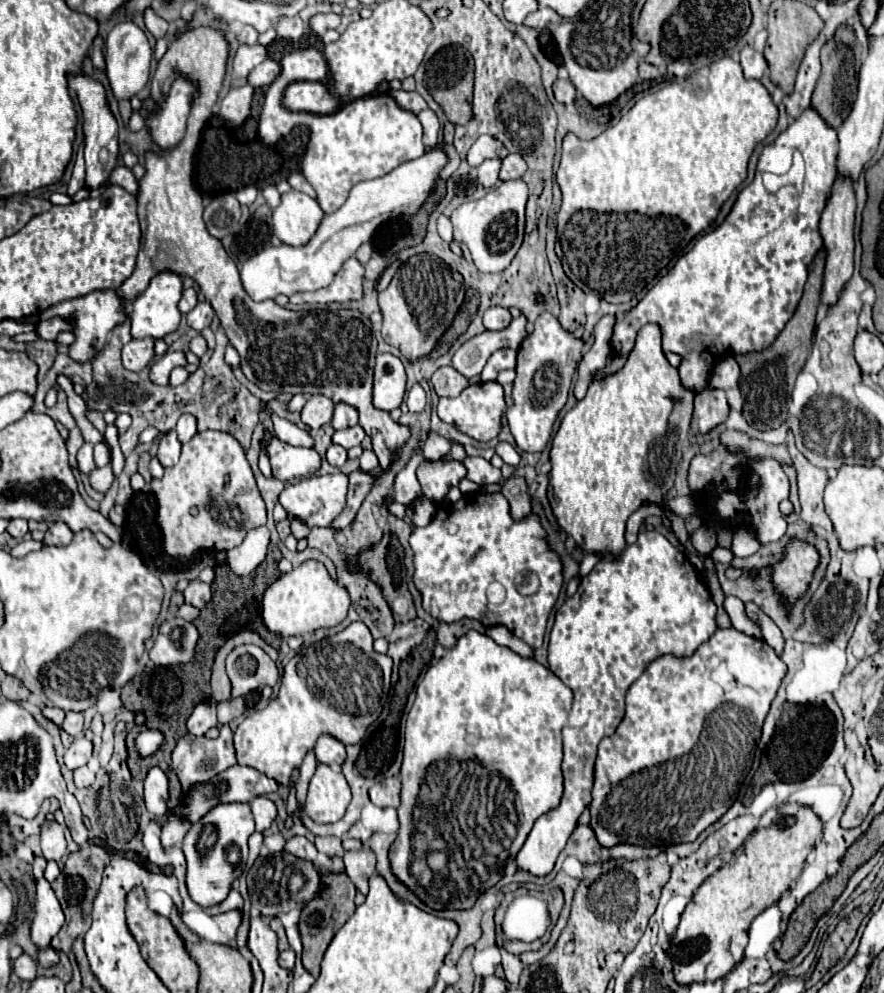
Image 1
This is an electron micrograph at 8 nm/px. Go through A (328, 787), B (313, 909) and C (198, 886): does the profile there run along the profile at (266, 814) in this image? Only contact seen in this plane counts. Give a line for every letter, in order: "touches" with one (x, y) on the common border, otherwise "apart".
A: apart
B: apart
C: touches (252, 816)

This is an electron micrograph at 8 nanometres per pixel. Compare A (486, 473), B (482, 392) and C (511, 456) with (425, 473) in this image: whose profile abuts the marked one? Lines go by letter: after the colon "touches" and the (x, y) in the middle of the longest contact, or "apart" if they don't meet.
A: touches (466, 468)
B: apart
C: apart

